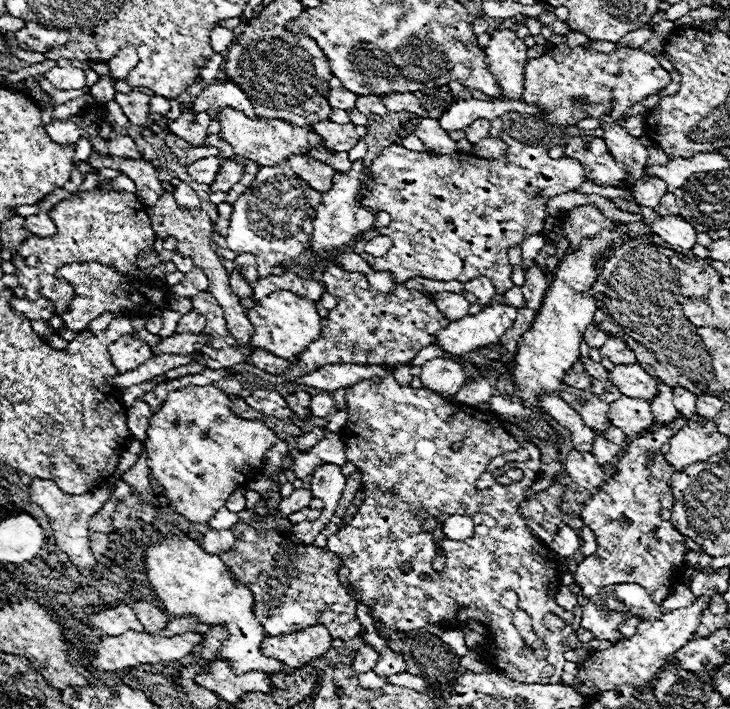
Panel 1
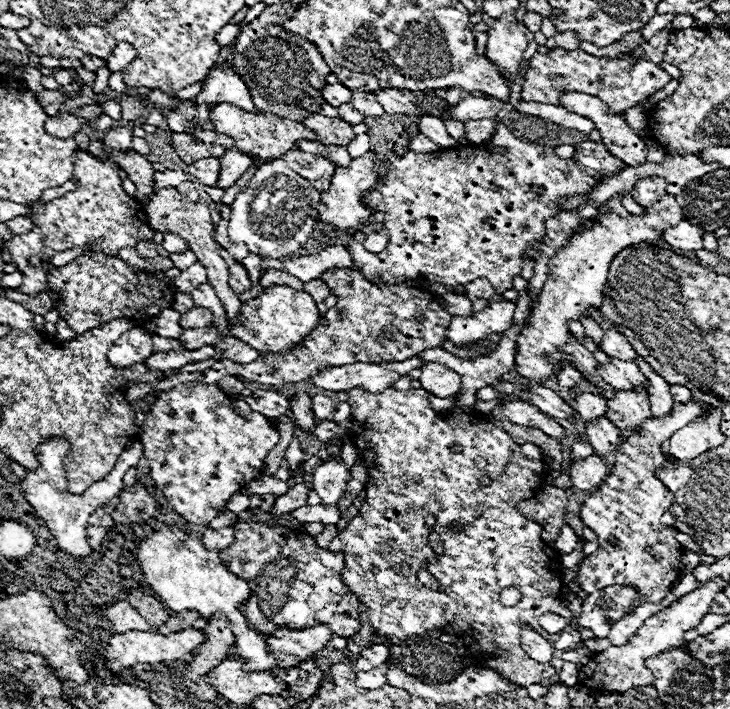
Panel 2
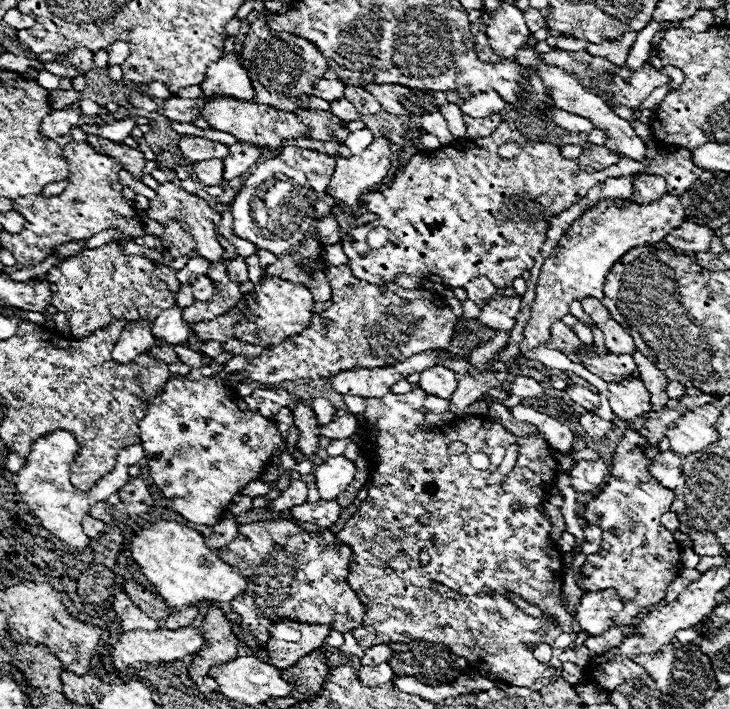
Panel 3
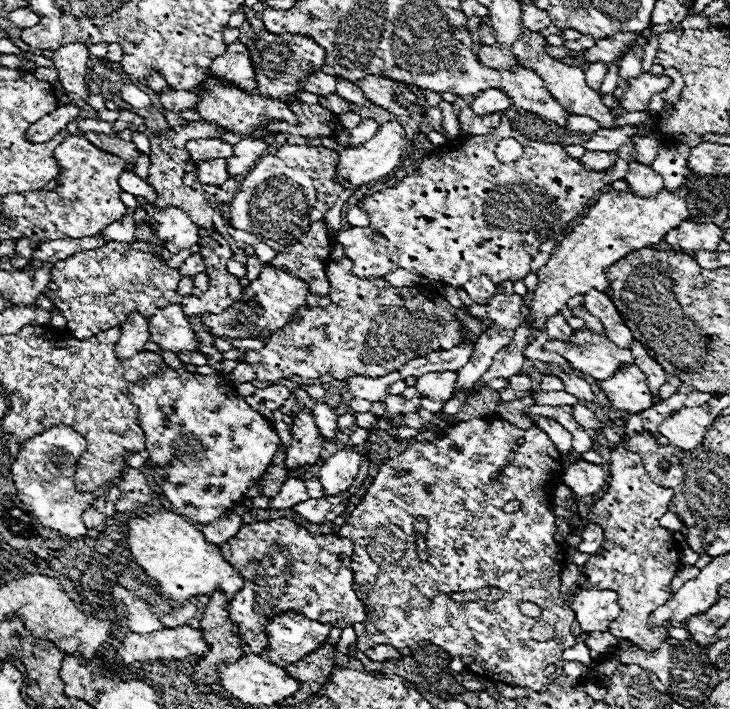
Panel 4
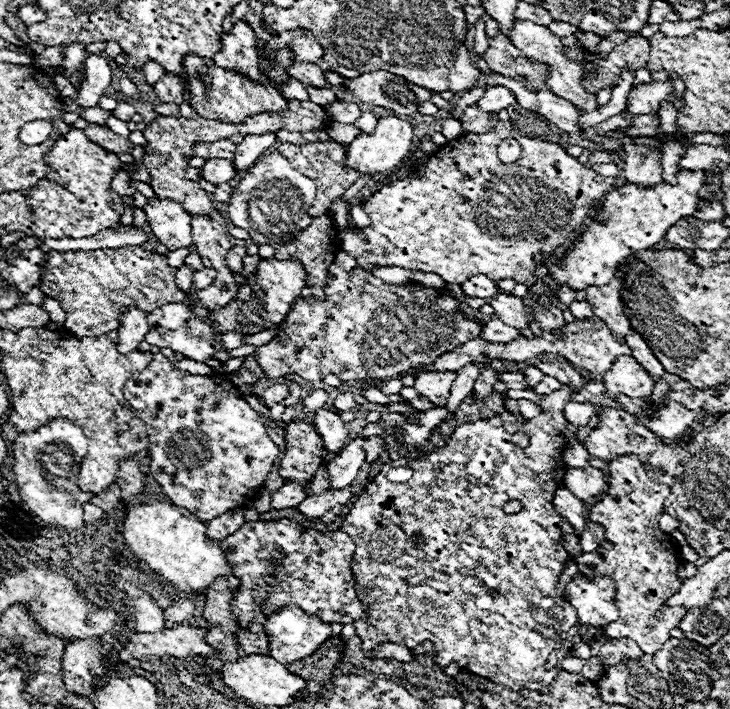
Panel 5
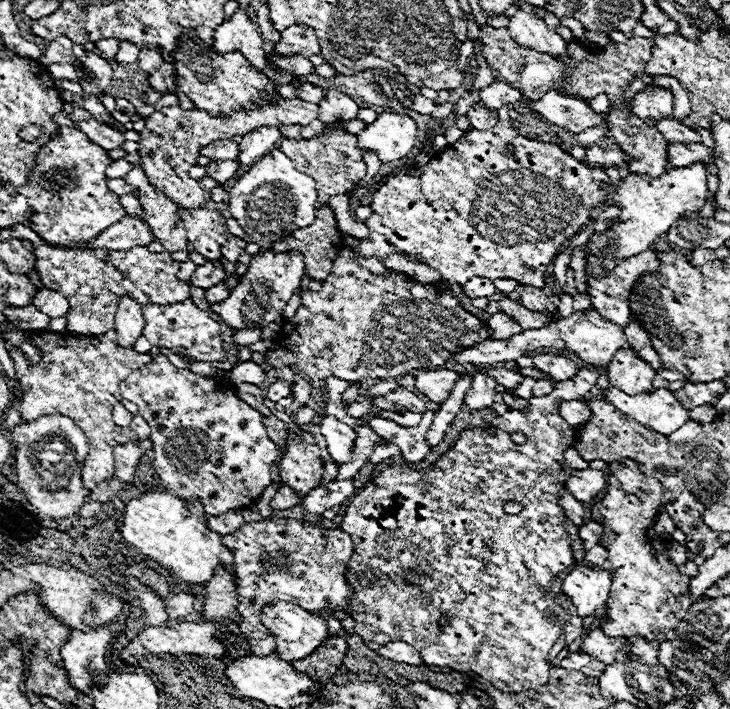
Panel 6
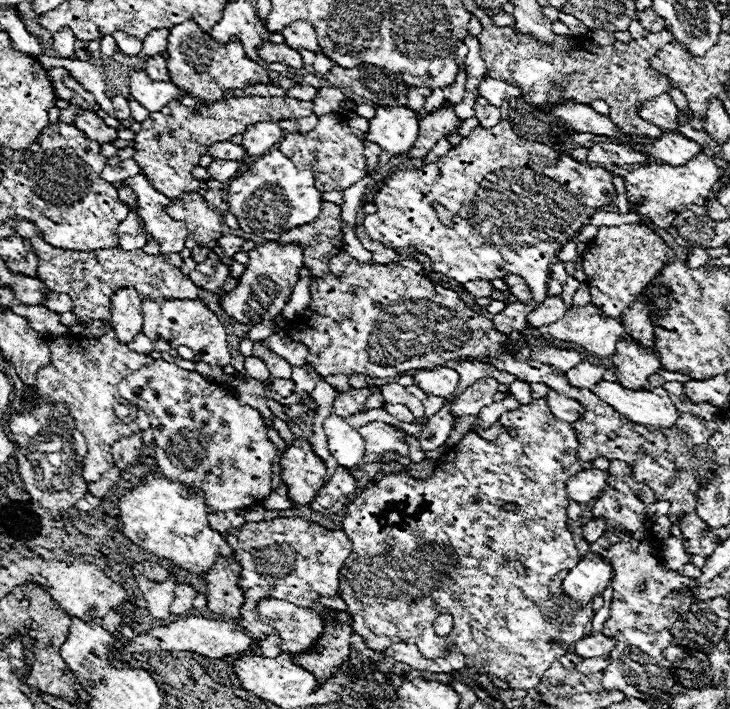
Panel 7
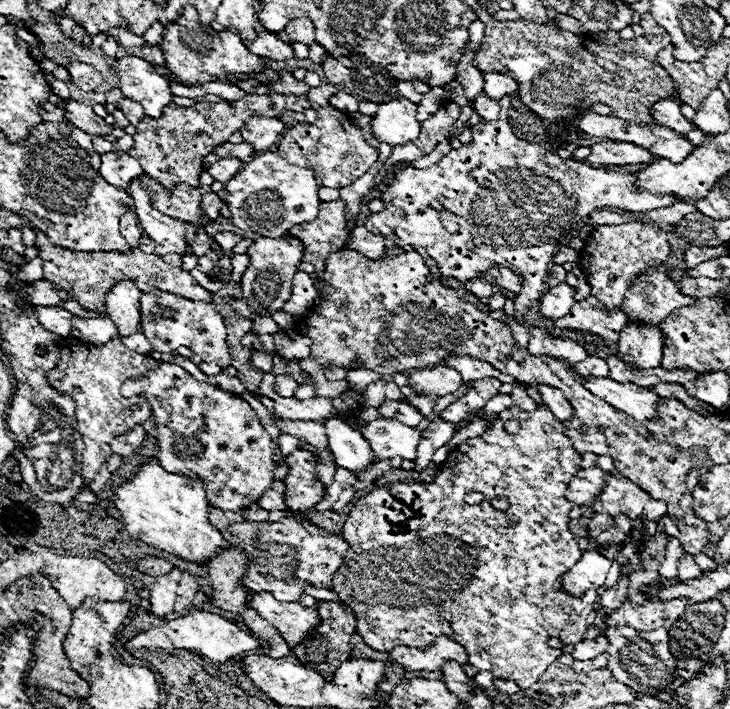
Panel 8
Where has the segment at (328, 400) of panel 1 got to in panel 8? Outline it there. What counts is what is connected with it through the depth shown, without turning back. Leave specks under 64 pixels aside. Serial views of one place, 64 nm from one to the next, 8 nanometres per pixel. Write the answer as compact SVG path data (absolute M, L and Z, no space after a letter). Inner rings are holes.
M338 418L326 420L326 434L330 442L330 450L334 454L334 462L350 472L362 472L368 470L378 460L374 458L374 452L370 450L368 442L362 438L360 432L348 428Z

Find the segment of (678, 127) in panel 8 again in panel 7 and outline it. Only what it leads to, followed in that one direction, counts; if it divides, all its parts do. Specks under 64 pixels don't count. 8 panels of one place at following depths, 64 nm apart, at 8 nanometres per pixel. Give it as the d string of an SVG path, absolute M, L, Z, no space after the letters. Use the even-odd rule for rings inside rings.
M662 94L654 100L648 100L640 108L640 116L662 130L678 130L680 128L680 110L670 100L668 94Z

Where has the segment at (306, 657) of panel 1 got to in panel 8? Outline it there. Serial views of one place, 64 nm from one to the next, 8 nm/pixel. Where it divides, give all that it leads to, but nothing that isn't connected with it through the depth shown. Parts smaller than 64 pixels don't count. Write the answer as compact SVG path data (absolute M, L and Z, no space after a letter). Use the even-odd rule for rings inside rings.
M268 592L250 594L246 606L254 608L264 620L276 626L290 648L300 644L304 636L310 634L320 622L318 612L314 608L308 608L300 602L280 602Z

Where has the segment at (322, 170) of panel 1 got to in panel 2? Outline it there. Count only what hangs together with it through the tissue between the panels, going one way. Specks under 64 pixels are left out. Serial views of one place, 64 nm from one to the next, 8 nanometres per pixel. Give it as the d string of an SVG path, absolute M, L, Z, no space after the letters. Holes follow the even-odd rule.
M288 150L288 154L282 156L282 160L286 160L286 164L296 170L302 178L306 178L318 192L322 192L324 188L330 186L332 174L336 170L336 166L332 162L328 162L328 158L316 156L316 154L308 154L302 150Z

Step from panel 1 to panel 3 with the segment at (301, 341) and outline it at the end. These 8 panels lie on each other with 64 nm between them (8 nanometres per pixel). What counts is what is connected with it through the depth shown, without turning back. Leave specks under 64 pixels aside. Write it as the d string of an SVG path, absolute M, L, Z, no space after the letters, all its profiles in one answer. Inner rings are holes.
M264 276L252 292L244 294L236 306L232 306L226 314L216 316L212 320L202 320L194 324L194 332L202 340L220 340L228 342L230 338L244 340L250 344L258 344L262 348L274 348L284 338L294 336L302 332L304 326L308 326L312 318L312 296L310 290L304 288L304 284L294 284L276 276Z

